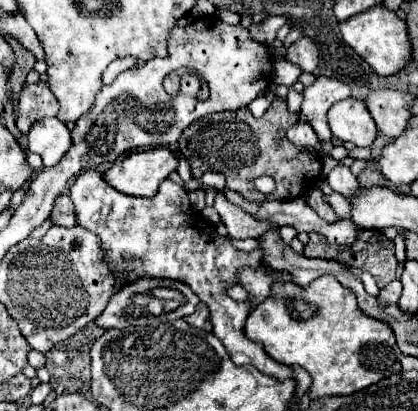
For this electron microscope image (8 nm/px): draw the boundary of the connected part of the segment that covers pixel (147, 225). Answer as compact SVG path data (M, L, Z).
M89 168L73 182L69 198L75 206L77 224L99 236L103 260L113 274L125 274L127 284L137 282L139 278L169 278L185 282L201 298L201 302L209 306L213 334L225 344L235 364L253 364L259 372L277 380L293 378L291 368L273 362L261 344L245 338L243 326L249 316L249 304L235 302L227 296L227 288L239 284L241 268L261 266L261 248L255 248L249 254L233 248L229 238L219 236L209 222L203 218L199 222L199 214L193 210L187 192L171 180L163 180L153 198L139 198L113 190L99 170Z

